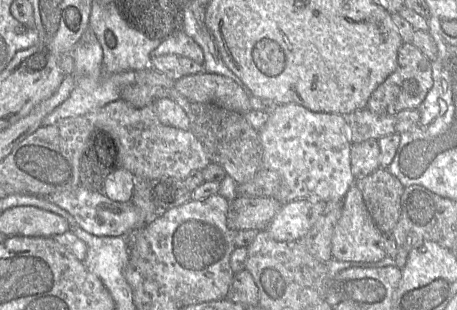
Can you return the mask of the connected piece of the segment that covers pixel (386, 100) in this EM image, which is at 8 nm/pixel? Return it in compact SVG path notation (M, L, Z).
M402 43L398 49L397 68L381 83L368 99L366 108L376 114L390 115L402 110L418 109L433 86L431 61L412 43Z

